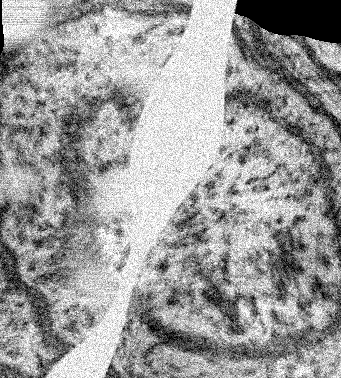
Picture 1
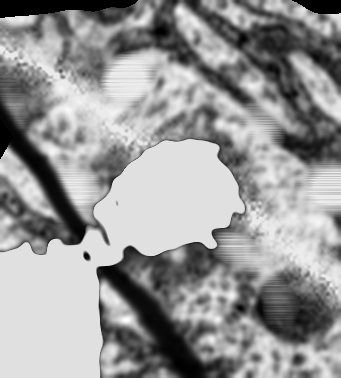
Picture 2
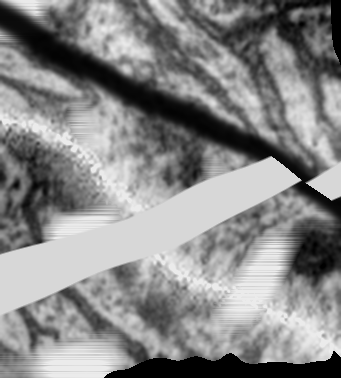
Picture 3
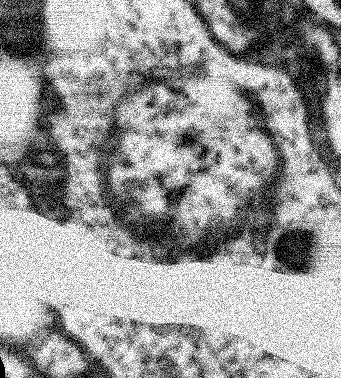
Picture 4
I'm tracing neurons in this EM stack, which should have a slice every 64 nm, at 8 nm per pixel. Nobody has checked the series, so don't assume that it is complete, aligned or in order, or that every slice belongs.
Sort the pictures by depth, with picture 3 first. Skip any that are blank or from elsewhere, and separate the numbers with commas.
3, 2, 4, 1

